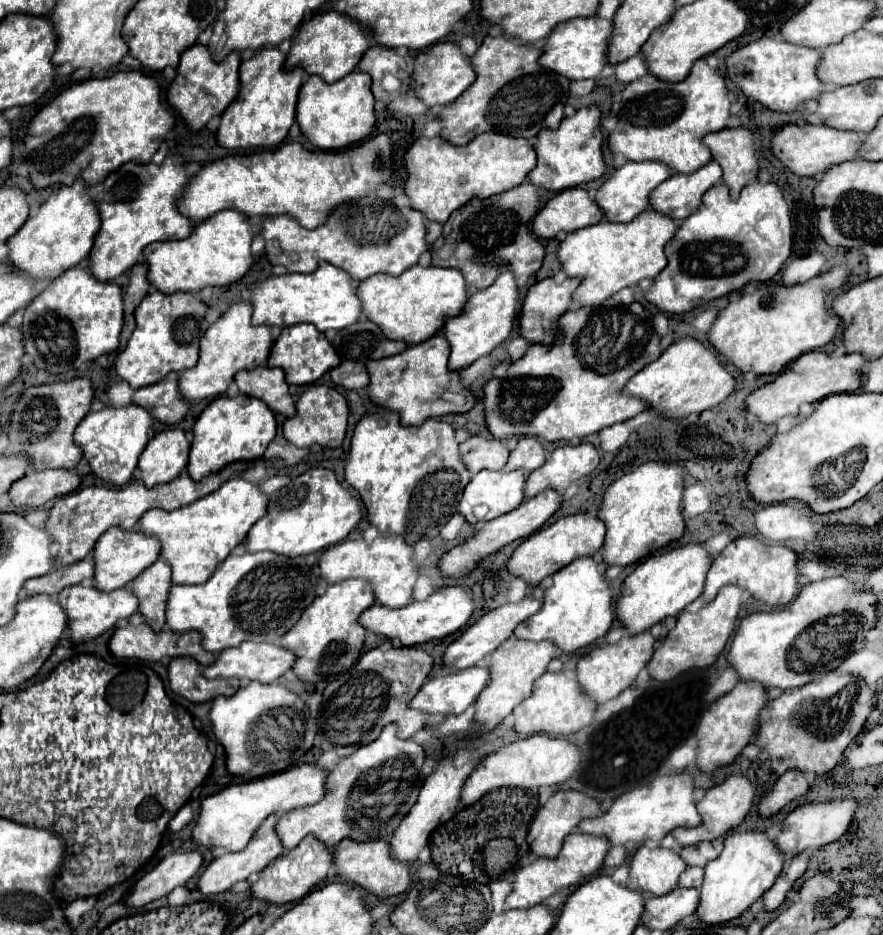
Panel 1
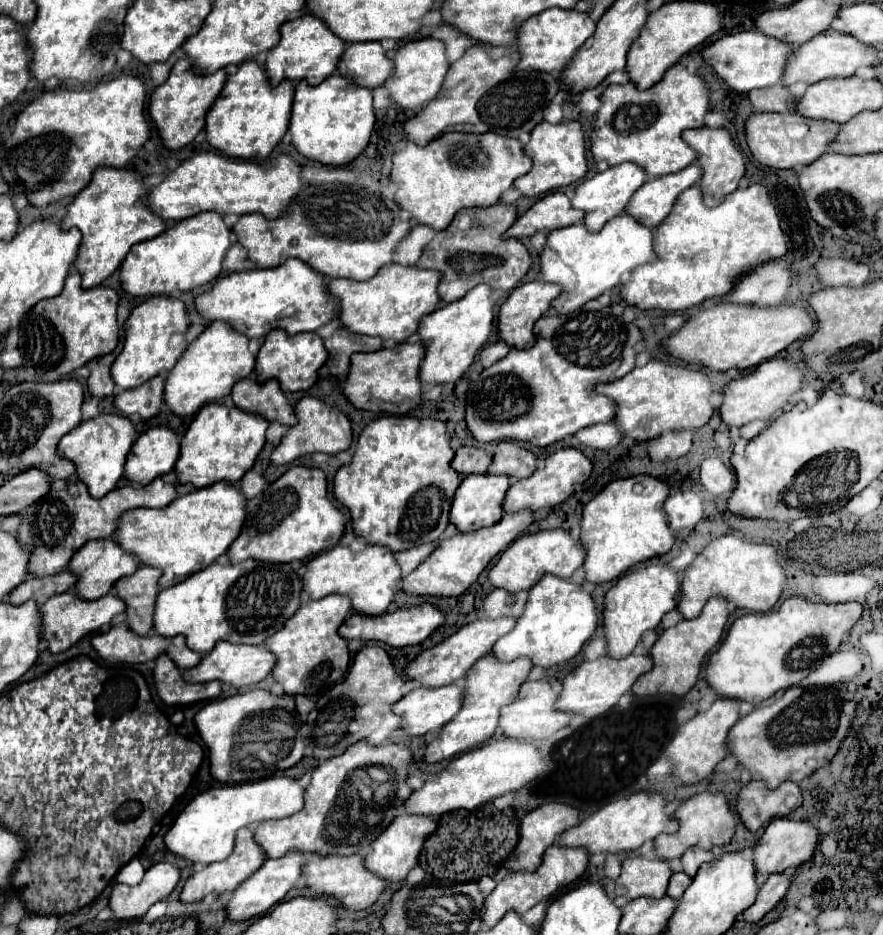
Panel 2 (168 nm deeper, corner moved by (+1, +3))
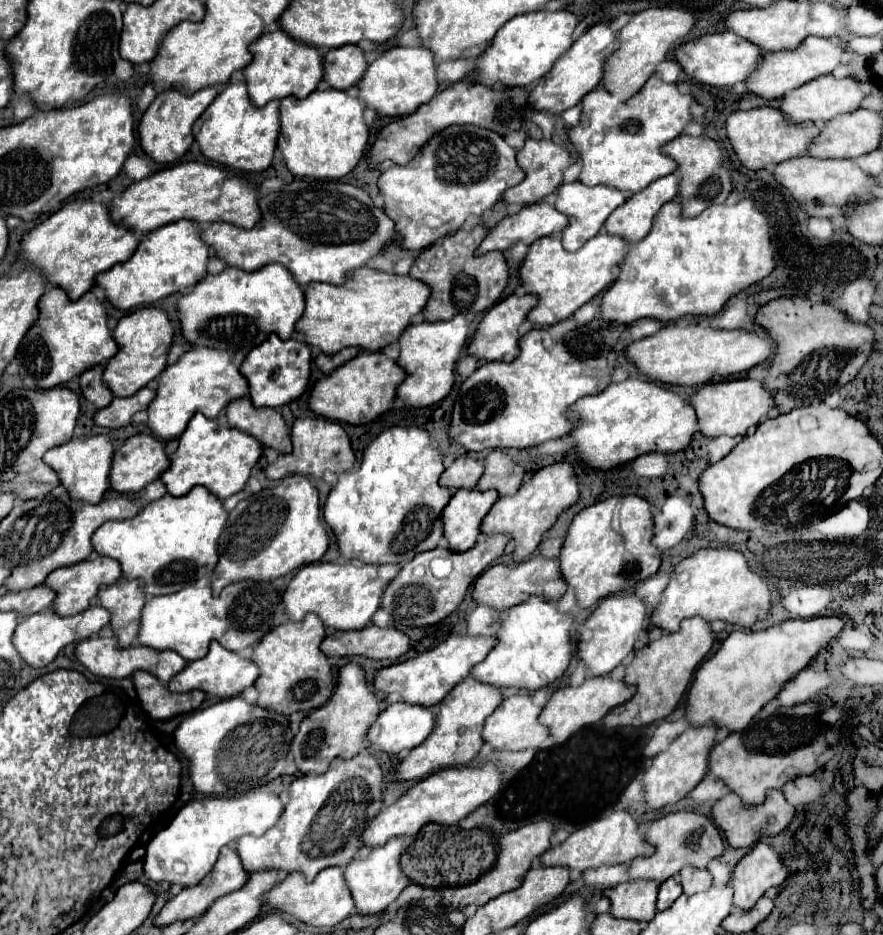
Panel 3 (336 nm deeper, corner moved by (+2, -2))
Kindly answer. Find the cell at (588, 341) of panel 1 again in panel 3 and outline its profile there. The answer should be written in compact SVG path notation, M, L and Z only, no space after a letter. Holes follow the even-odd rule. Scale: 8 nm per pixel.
M601 318L591 324L565 320L521 336L517 360L487 362L461 384L449 436L475 452L497 448L519 450L565 436L571 430L565 418L567 408L583 396L605 390L611 382L613 366L607 358L611 346L603 342L607 326L609 322Z

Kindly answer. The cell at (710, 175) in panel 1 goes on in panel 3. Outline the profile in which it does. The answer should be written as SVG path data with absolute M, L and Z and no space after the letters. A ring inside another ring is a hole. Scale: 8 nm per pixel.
M669 174L665 178L655 180L639 194L629 196L625 204L617 208L617 212L613 212L609 220L605 220L605 232L613 236L621 236L629 244L639 242L651 230L657 210L665 202L677 196L677 184L679 184L679 178L675 174Z

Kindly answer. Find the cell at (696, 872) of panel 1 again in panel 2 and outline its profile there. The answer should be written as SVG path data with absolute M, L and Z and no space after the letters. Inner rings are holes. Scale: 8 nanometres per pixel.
M674 873L670 877L670 885L668 885L668 895L672 895L674 899L682 897L686 887L692 883L692 877L688 877L686 873Z

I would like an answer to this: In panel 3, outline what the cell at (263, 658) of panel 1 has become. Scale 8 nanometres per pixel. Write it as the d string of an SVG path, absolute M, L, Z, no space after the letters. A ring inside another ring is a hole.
M211 642L207 656L189 662L177 676L173 676L173 680L169 680L167 688L171 692L191 692L191 690L201 690L205 694L213 694L217 698L233 698L237 694L241 694L245 688L253 686L255 680L259 676L259 668L247 660L247 658L239 658L237 654L225 650L219 642Z

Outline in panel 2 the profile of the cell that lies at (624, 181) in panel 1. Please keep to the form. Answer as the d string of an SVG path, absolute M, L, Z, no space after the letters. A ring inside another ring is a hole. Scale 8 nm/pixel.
M622 163L622 165L616 165L616 167L610 167L602 173L598 173L596 177L584 181L578 189L576 189L576 195L572 197L572 205L576 209L582 209L586 211L586 217L584 217L584 225L590 229L590 231L600 231L610 219L622 215L626 211L626 205L630 201L630 197L646 183L648 175L644 171L644 167L638 167L636 163Z

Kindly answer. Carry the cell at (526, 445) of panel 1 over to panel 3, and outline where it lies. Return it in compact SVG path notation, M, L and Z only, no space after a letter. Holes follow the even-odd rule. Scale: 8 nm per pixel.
M493 450L485 458L483 466L485 466L485 470L483 470L483 476L477 482L475 490L497 490L499 496L511 496L519 490L525 470L521 466L517 466L501 450Z

